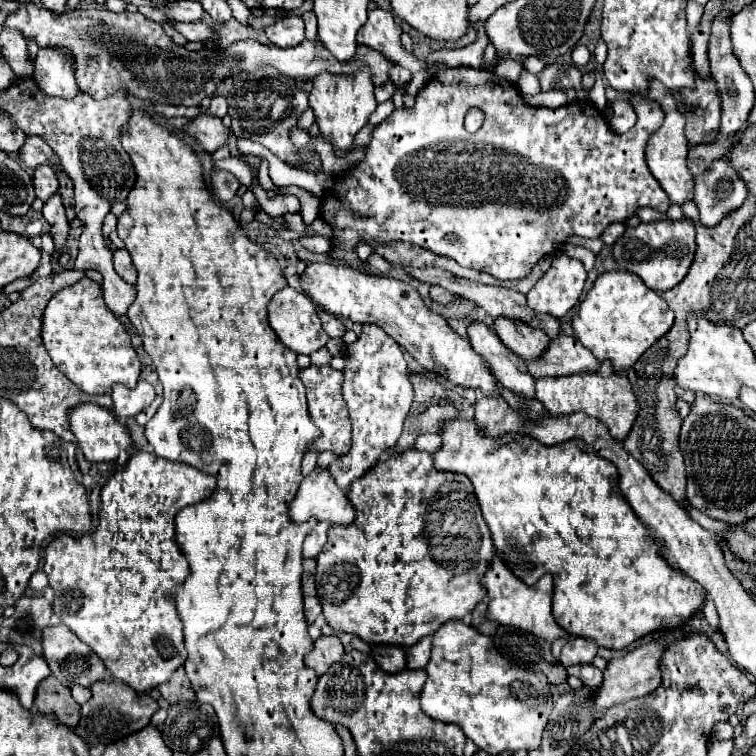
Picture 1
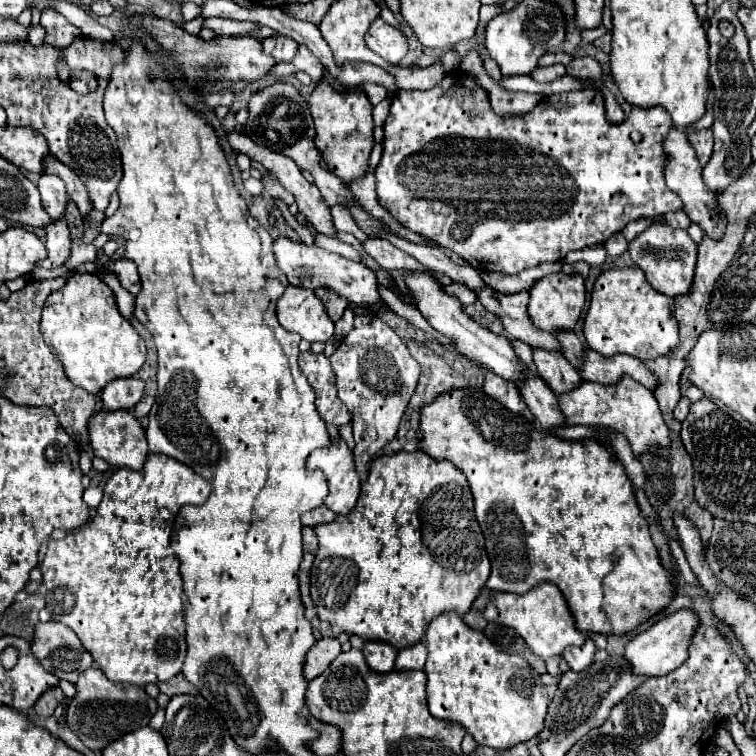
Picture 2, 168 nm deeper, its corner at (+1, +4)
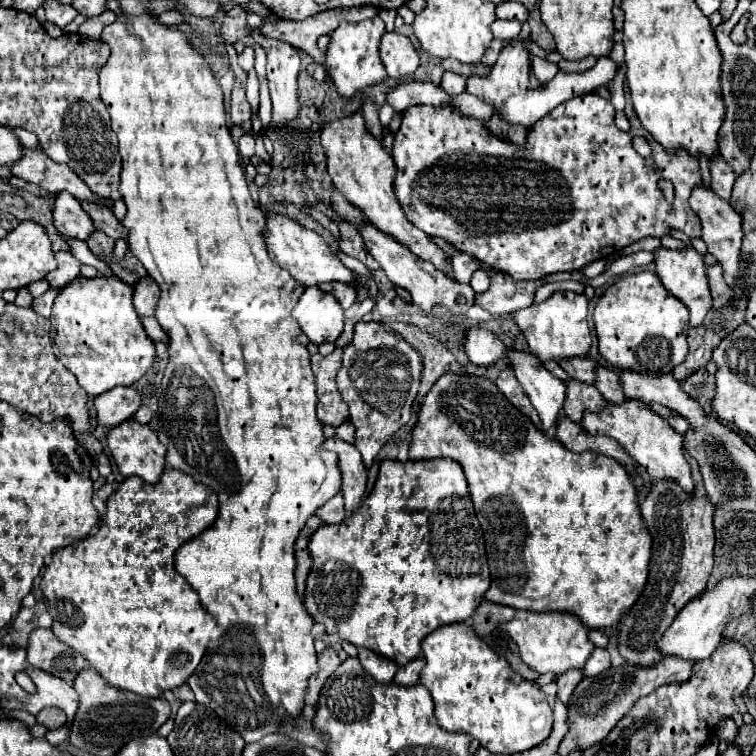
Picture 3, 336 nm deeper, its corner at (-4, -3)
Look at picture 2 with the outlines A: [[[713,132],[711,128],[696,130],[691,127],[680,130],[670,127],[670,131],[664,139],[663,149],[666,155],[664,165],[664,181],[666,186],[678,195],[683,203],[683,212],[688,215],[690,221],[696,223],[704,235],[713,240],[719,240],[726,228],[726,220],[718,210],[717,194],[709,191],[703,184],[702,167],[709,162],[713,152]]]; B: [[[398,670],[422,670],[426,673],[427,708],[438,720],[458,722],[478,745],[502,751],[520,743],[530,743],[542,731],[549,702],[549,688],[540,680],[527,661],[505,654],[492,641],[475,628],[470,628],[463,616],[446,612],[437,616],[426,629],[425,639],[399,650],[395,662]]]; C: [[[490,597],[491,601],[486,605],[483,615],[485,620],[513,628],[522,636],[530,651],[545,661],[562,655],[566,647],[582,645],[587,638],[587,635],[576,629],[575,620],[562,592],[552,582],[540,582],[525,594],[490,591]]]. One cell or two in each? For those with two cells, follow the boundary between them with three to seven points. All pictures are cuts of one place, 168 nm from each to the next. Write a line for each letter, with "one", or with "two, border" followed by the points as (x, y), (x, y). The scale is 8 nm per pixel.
A: two, border (685, 130), (684, 133), (687, 141), (693, 148), (697, 160), (702, 166)
B: two, border (424, 640), (427, 655), (423, 668)
C: one

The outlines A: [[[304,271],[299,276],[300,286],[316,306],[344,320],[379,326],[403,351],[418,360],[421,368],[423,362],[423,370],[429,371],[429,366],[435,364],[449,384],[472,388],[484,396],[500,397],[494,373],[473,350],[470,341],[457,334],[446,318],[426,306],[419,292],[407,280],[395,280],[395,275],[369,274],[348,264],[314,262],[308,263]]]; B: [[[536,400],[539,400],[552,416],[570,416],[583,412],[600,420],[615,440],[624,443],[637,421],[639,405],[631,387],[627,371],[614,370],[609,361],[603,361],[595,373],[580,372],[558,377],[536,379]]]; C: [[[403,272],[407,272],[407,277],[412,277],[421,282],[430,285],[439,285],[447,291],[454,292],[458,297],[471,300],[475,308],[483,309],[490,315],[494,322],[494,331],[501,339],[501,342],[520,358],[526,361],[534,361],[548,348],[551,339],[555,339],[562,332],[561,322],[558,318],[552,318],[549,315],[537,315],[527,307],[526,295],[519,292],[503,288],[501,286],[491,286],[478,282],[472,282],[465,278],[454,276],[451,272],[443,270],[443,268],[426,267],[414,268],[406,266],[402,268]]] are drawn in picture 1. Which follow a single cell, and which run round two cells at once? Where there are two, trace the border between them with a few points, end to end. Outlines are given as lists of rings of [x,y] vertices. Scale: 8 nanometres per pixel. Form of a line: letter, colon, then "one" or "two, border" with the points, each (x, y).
A: one
B: one
C: two, border (493, 320), (500, 316), (518, 319), (531, 327), (537, 327), (550, 339)

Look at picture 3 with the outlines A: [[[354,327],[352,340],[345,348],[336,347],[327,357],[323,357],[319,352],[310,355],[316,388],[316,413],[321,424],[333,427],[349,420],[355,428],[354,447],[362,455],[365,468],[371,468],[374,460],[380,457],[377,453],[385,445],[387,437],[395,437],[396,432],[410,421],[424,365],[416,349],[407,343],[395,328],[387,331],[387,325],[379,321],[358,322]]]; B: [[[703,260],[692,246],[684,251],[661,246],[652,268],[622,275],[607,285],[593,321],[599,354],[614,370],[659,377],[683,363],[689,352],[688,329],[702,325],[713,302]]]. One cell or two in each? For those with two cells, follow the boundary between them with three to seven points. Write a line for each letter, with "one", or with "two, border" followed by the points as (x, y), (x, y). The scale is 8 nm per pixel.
A: two, border (344, 348), (340, 367), (336, 373), (335, 383), (340, 398), (348, 406), (348, 419)
B: two, border (652, 267), (662, 284), (687, 307), (690, 326)

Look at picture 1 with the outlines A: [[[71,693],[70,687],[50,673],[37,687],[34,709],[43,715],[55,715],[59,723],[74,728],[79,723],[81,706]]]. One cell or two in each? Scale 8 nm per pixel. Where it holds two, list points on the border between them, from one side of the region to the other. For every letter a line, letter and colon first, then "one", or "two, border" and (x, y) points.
A: one

